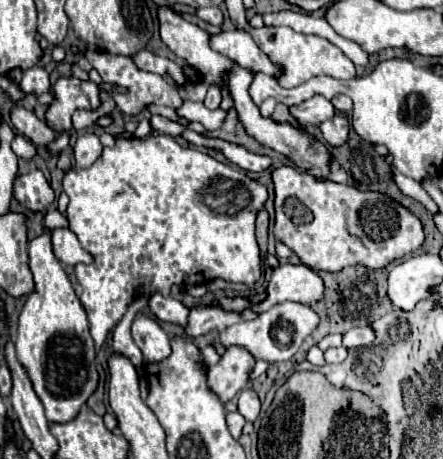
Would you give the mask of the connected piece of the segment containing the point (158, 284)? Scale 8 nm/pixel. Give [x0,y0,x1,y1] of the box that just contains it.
[62,134,268,350]

